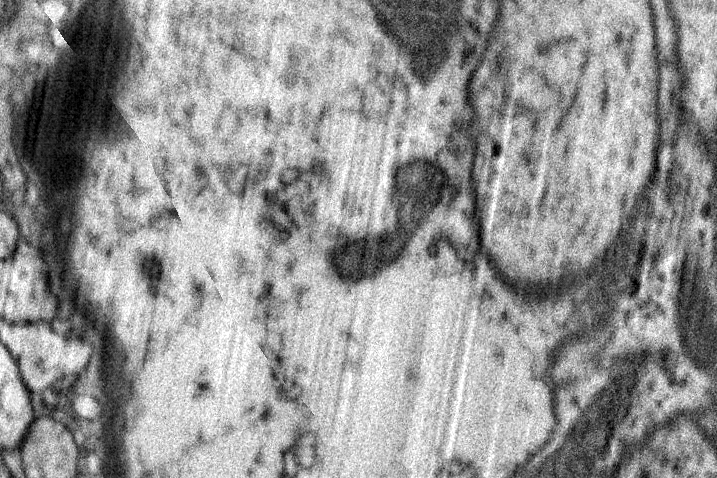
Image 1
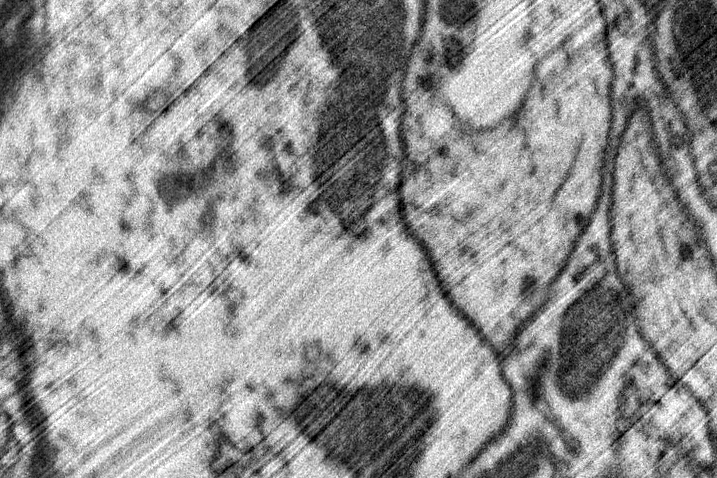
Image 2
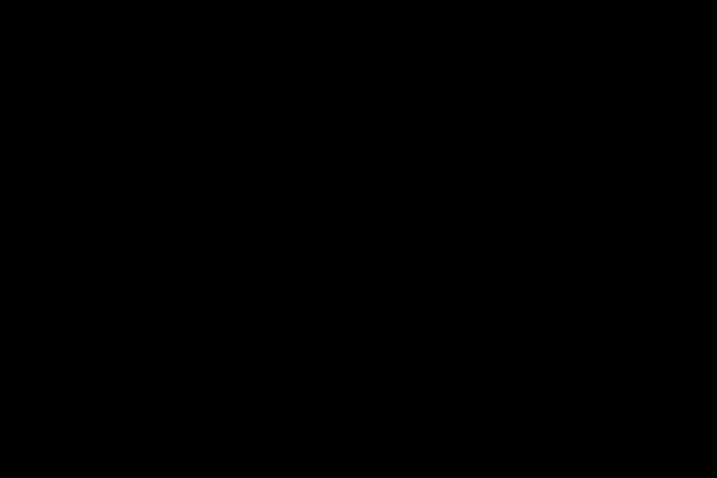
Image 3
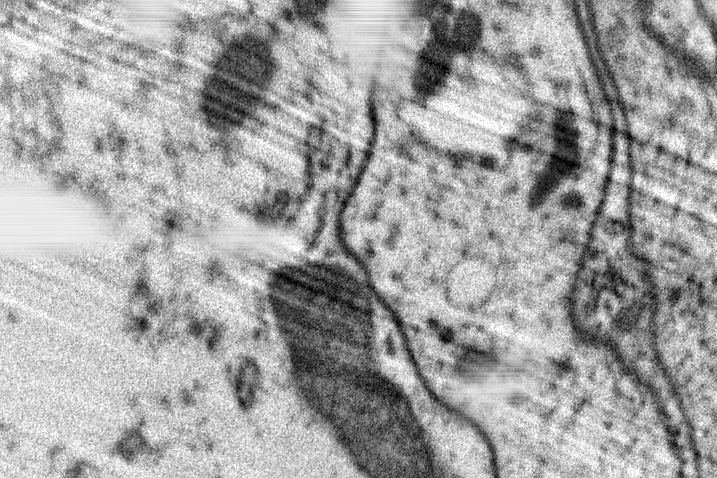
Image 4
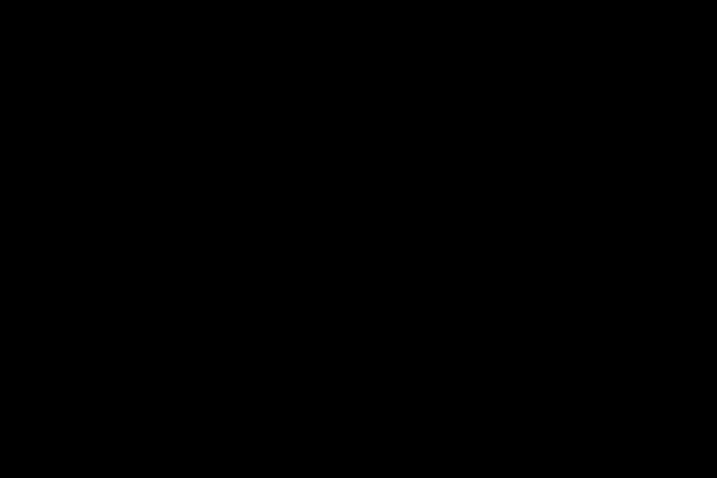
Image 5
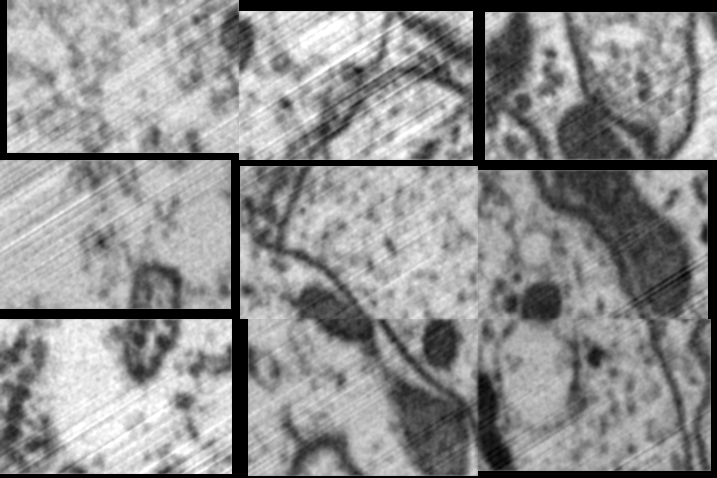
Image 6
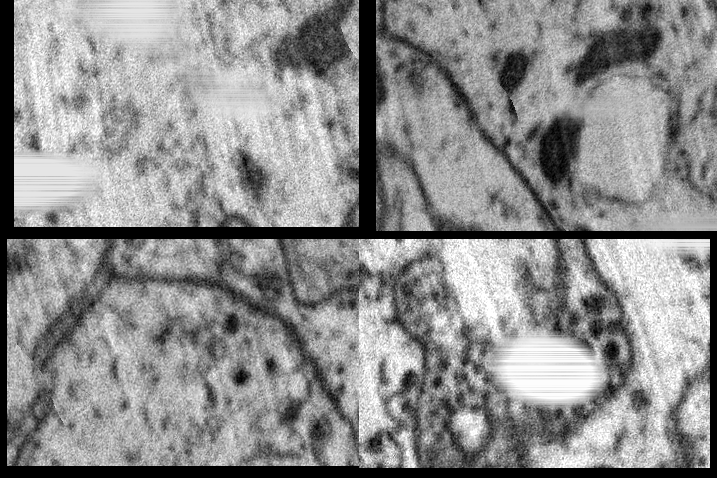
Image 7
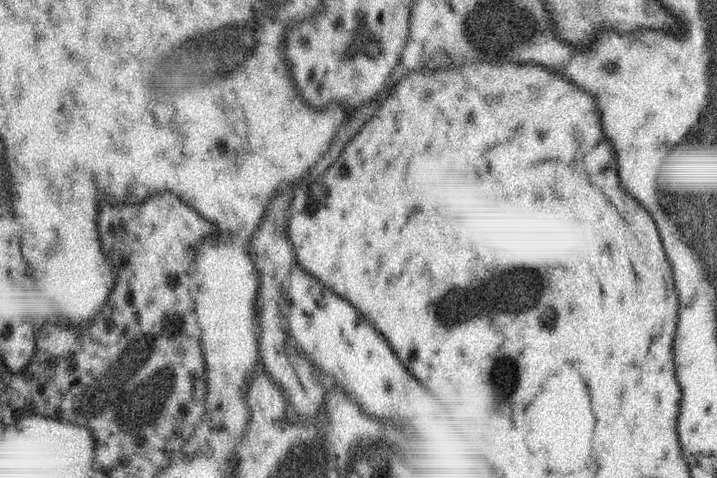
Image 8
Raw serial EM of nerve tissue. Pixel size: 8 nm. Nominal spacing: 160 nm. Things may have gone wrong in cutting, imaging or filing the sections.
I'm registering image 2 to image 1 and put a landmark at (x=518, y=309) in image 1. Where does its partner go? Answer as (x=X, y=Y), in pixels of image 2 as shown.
(x=480, y=284)

